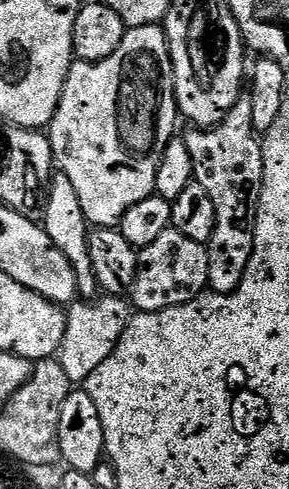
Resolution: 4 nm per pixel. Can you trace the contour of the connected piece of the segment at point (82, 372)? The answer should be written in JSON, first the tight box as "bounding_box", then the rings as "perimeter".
{"bounding_box":[59,295,130,385],"perimeter":[[[105,295],[95,302],[77,301],[68,308],[59,361],[74,385],[82,384],[111,355],[130,318],[130,304],[120,296]]]}

